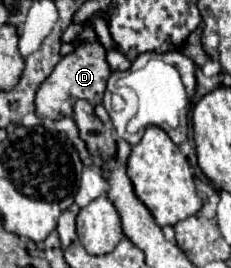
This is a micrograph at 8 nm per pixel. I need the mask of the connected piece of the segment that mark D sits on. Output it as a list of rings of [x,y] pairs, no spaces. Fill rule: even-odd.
[[[84,28],[84,32],[76,38],[76,42],[80,42],[76,46],[76,50],[68,56],[64,56],[54,72],[42,82],[42,86],[36,92],[34,98],[34,106],[36,106],[36,116],[38,118],[50,118],[50,120],[58,120],[62,114],[64,116],[72,116],[72,106],[74,100],[90,100],[90,104],[100,104],[104,90],[106,90],[106,80],[110,76],[110,68],[106,64],[106,50],[104,46],[98,42],[96,34],[92,28]]]

